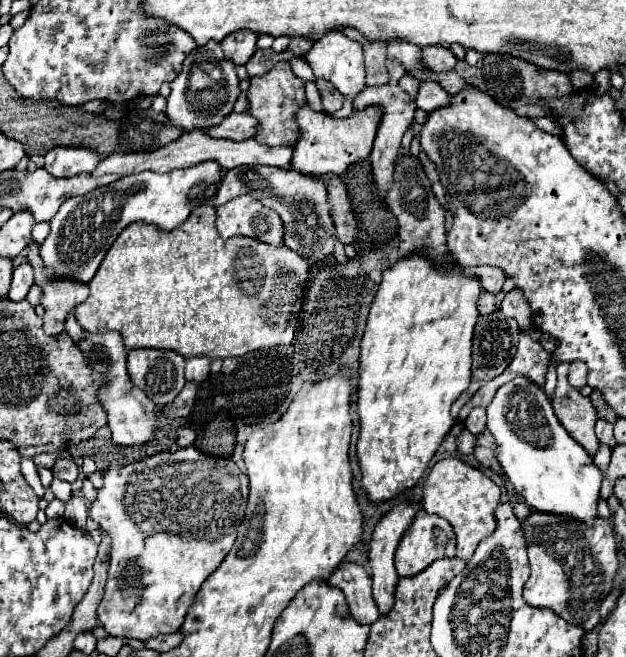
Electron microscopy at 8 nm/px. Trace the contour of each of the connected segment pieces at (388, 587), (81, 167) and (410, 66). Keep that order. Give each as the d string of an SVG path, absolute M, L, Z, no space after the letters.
M395 505L375 527L373 541L371 541L371 551L369 551L369 565L371 565L371 571L373 571L373 575L371 575L371 579L373 579L373 599L379 607L381 617L389 613L393 597L395 597L395 585L399 583L399 575L397 575L395 565L393 565L395 549L397 549L403 533L405 533L405 529L413 523L413 517L415 517L417 511L419 511L419 505Z
M57 147L45 155L45 169L53 177L73 177L95 169L99 155L85 147Z
M389 41L387 45L387 53L389 57L397 57L403 61L407 71L415 71L415 69L425 69L419 61L419 47L407 41Z

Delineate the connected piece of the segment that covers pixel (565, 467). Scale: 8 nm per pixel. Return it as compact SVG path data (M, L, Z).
M515 377L503 385L487 407L487 429L497 441L497 459L507 479L533 511L569 517L583 525L595 523L603 473L593 463L593 457L557 421L551 401L541 387L525 377Z

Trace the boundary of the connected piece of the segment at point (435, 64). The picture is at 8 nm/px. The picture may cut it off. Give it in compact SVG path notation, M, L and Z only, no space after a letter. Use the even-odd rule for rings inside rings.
M433 45L433 47L421 47L421 57L423 57L423 65L427 65L427 69L439 73L439 71L447 71L453 69L457 59L455 55L441 47L441 45Z

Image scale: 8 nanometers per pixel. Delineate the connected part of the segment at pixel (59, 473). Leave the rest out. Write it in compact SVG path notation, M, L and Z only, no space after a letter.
M57 459L55 461L55 465L53 465L53 475L57 477L57 479L63 479L63 481L69 481L69 483L73 483L75 479L77 479L77 475L79 475L79 467L77 467L77 463L73 461L73 459Z

